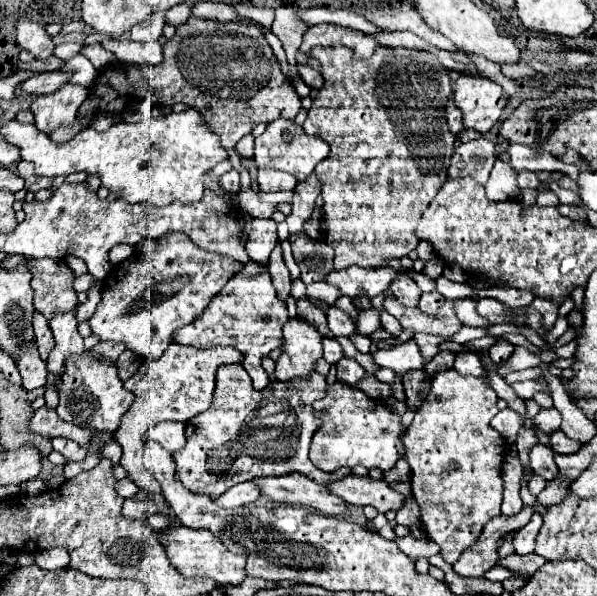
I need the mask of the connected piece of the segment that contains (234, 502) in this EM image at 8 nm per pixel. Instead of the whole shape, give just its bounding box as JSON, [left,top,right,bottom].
[215,481,261,507]

